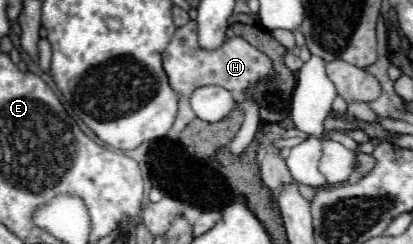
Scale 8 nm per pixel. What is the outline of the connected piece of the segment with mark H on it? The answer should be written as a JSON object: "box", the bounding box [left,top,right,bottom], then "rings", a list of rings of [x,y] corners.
{"box":[162,20,272,134],"rings":[[[190,20],[186,26],[176,30],[168,48],[162,54],[162,60],[164,60],[164,70],[168,74],[170,86],[180,94],[180,110],[172,126],[174,134],[180,134],[194,120],[194,112],[188,104],[188,96],[190,92],[194,92],[194,88],[216,84],[228,88],[234,94],[240,94],[248,86],[272,74],[272,60],[266,54],[262,54],[258,48],[254,48],[250,42],[242,40],[242,36],[226,38],[222,42],[222,48],[216,48],[214,52],[206,52],[204,48],[198,48],[198,28],[194,20]]]}

